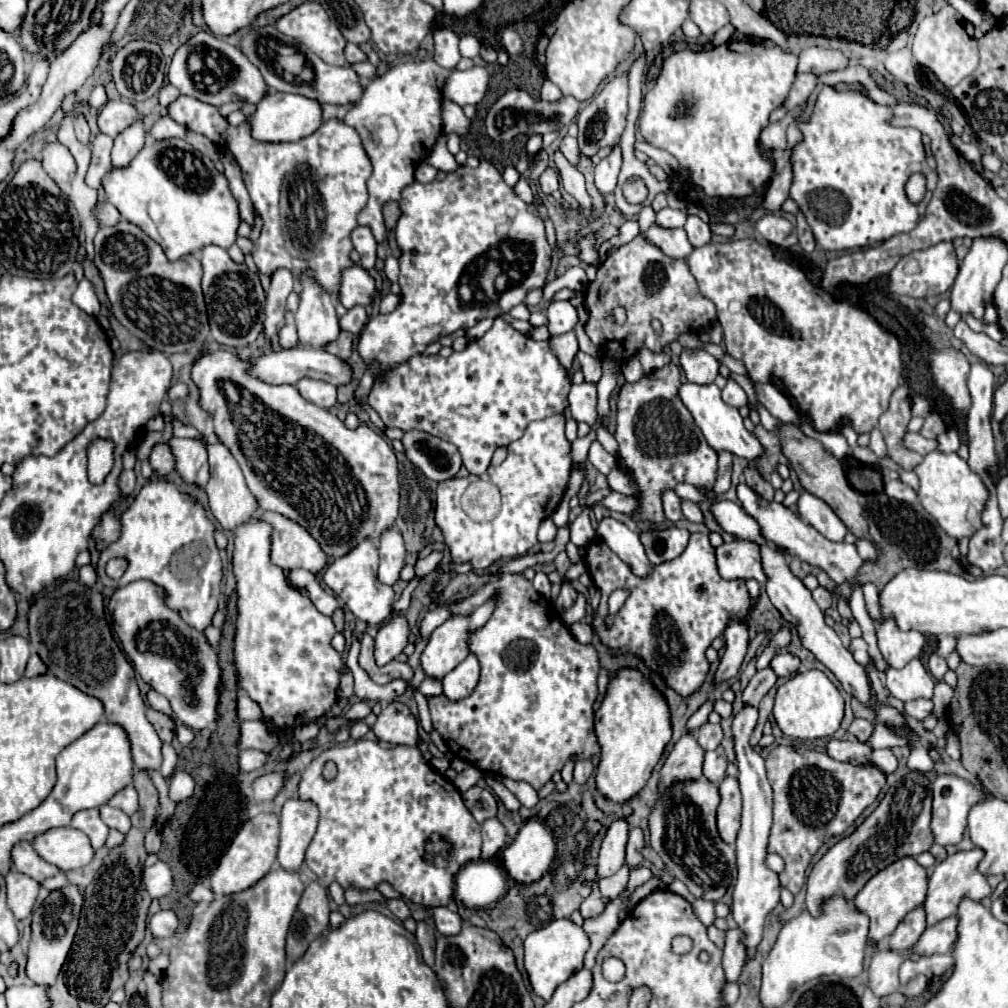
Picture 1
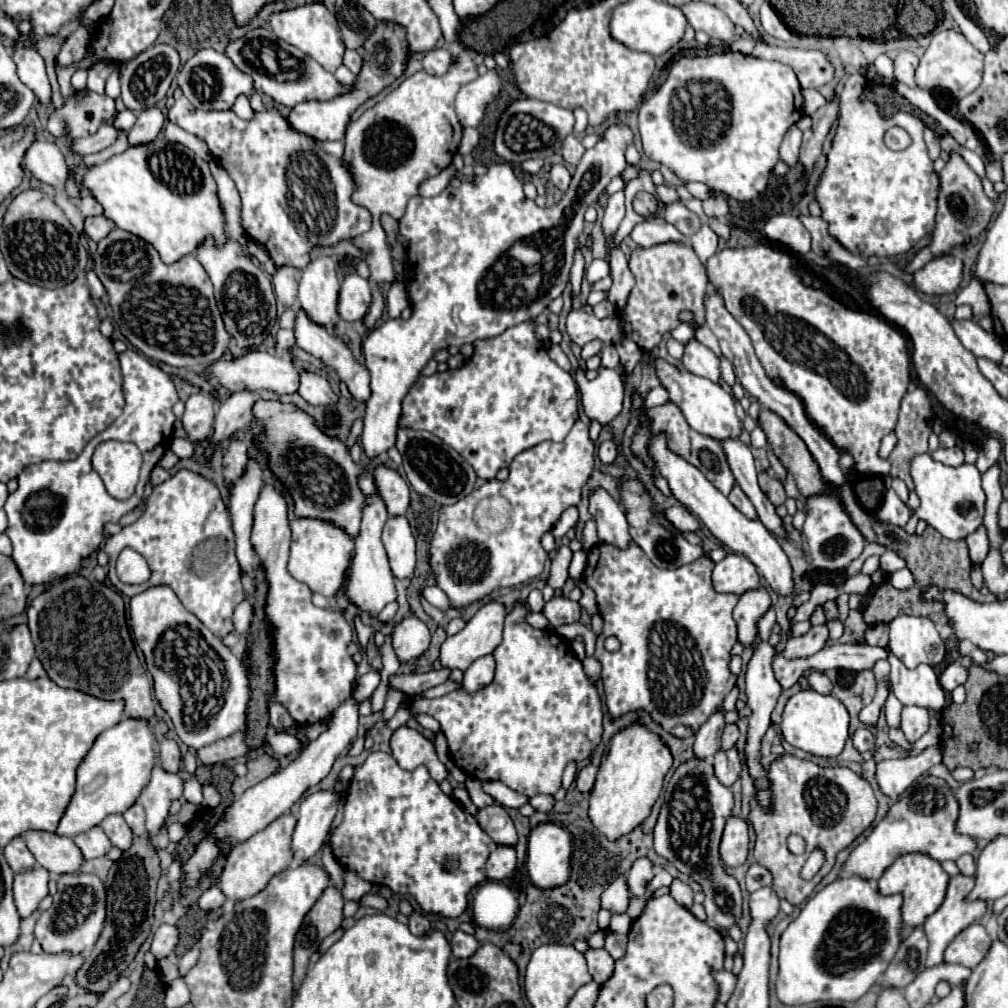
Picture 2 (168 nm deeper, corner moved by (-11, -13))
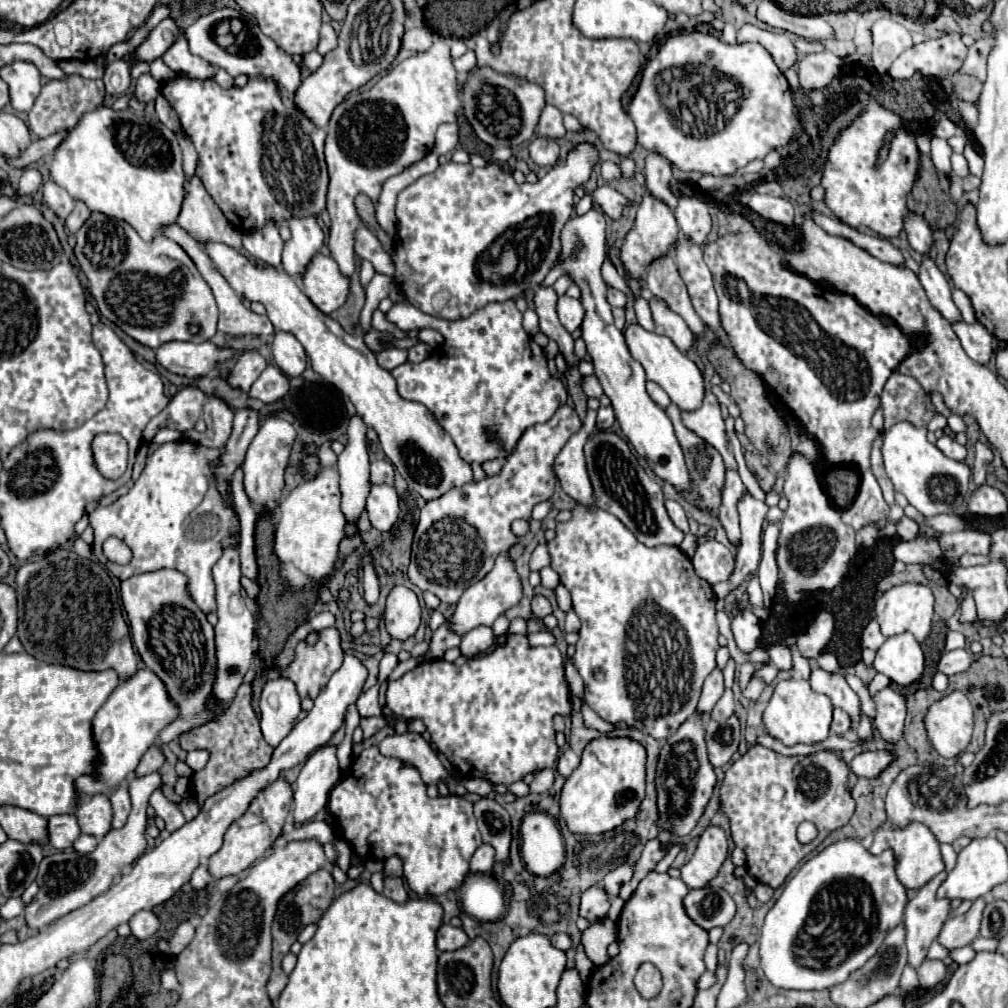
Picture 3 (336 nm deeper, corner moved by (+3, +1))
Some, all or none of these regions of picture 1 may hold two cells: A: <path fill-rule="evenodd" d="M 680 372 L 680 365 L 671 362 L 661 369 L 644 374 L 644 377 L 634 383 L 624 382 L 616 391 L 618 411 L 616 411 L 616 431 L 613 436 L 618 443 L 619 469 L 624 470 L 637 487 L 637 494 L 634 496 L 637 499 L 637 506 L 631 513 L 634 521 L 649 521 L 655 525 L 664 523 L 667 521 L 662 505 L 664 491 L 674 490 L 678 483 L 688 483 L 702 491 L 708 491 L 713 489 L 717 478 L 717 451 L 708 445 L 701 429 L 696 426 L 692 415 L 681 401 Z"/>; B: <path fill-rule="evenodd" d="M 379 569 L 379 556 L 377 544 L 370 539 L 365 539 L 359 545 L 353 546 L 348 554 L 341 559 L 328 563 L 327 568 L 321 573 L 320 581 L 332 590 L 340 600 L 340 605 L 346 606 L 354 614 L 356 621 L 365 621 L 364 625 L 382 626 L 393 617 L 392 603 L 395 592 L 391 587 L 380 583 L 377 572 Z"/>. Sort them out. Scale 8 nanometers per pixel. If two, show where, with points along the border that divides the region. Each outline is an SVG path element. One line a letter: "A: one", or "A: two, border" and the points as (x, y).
A: one
B: one

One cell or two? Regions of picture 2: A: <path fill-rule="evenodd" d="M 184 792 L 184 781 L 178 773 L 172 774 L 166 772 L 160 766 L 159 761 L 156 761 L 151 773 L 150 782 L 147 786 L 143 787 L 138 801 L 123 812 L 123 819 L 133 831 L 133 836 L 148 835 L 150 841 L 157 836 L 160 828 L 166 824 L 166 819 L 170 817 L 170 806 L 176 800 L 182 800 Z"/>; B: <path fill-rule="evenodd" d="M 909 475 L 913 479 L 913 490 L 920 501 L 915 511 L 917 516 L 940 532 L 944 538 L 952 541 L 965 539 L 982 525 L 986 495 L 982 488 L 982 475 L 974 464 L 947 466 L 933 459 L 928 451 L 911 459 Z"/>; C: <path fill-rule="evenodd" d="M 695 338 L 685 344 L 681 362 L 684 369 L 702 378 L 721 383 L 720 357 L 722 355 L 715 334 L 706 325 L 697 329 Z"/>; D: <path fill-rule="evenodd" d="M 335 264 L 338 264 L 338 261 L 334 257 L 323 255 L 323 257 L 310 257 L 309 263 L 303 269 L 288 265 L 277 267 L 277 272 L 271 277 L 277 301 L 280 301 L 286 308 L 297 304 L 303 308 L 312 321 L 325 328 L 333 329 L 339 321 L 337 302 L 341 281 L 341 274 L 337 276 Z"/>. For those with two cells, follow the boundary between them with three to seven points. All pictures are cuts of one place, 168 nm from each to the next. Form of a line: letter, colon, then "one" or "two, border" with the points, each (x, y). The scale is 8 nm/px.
A: two, border (138, 801), (144, 810), (146, 834)
B: one
C: two, border (695, 338), (707, 346), (719, 357)
D: two, border (301, 269), (296, 295), (297, 303)

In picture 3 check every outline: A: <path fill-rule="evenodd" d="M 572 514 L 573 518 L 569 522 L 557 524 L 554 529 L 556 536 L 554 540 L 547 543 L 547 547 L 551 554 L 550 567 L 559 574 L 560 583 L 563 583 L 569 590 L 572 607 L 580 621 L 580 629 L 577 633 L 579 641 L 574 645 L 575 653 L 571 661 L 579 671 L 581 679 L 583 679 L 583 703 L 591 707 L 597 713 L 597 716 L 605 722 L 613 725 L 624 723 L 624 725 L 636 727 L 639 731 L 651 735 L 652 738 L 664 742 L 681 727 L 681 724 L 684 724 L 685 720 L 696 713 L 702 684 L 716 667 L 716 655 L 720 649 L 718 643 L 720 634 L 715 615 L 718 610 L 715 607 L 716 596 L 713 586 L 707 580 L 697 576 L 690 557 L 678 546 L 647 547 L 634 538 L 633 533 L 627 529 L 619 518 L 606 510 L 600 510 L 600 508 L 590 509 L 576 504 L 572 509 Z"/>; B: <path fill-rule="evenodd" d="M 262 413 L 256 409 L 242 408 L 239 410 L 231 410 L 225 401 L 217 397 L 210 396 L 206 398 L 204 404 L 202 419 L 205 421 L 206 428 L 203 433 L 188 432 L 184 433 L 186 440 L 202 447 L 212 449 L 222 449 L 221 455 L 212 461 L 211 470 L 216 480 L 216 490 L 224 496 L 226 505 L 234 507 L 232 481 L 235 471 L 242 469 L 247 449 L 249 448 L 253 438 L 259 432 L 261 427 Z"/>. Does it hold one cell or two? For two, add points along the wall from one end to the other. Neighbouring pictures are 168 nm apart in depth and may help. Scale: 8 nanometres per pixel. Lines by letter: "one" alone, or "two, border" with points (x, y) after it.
A: one
B: two, border (234, 411), (230, 436), (222, 448)

